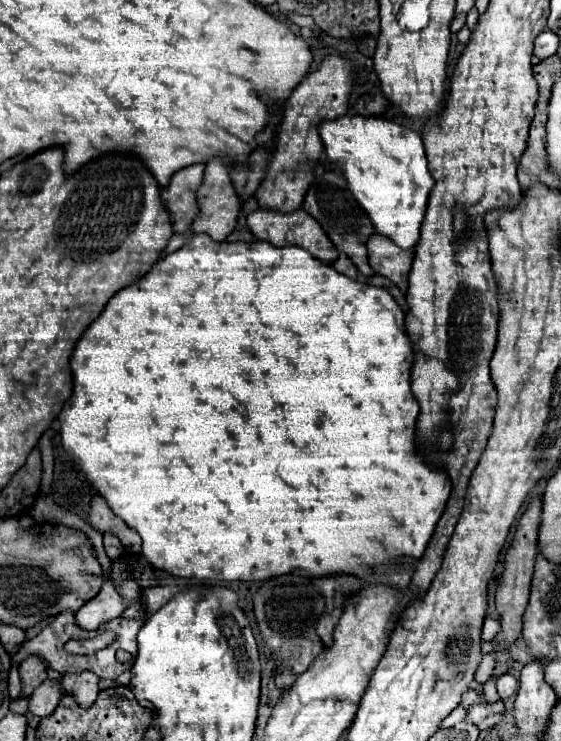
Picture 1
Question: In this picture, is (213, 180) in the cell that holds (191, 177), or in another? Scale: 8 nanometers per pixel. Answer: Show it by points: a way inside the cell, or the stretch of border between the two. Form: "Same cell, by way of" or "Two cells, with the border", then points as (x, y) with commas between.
Two cells, with the border (190, 229), (191, 224), (195, 219), (195, 216), (197, 216), (198, 214), (196, 193), (197, 190), (201, 187), (201, 184), (203, 183), (205, 165)

